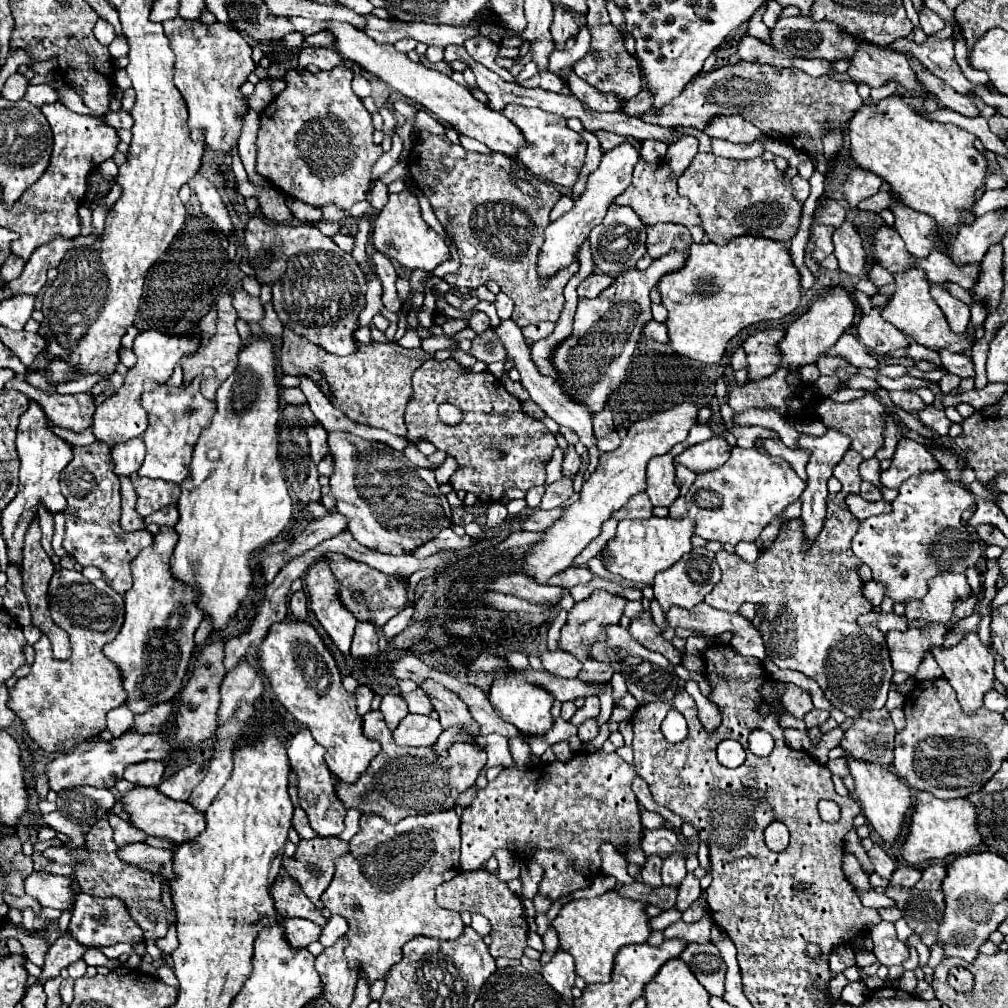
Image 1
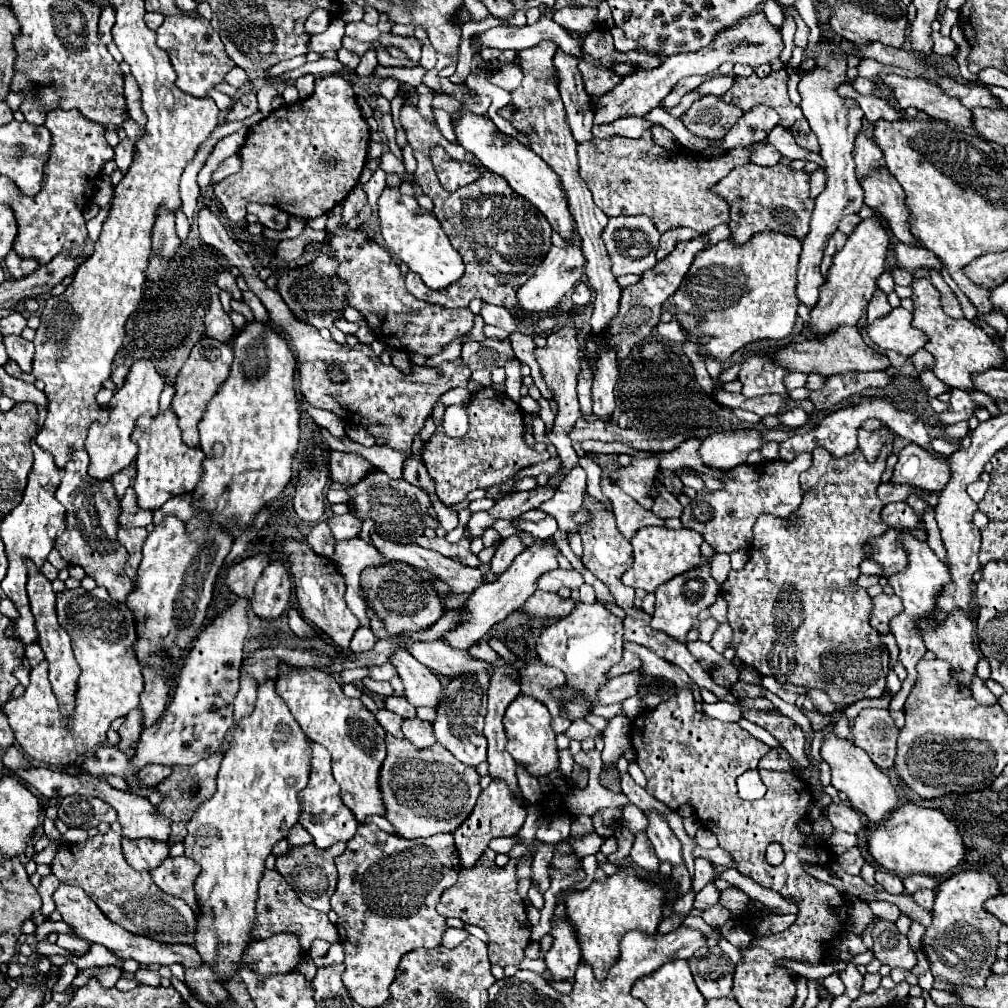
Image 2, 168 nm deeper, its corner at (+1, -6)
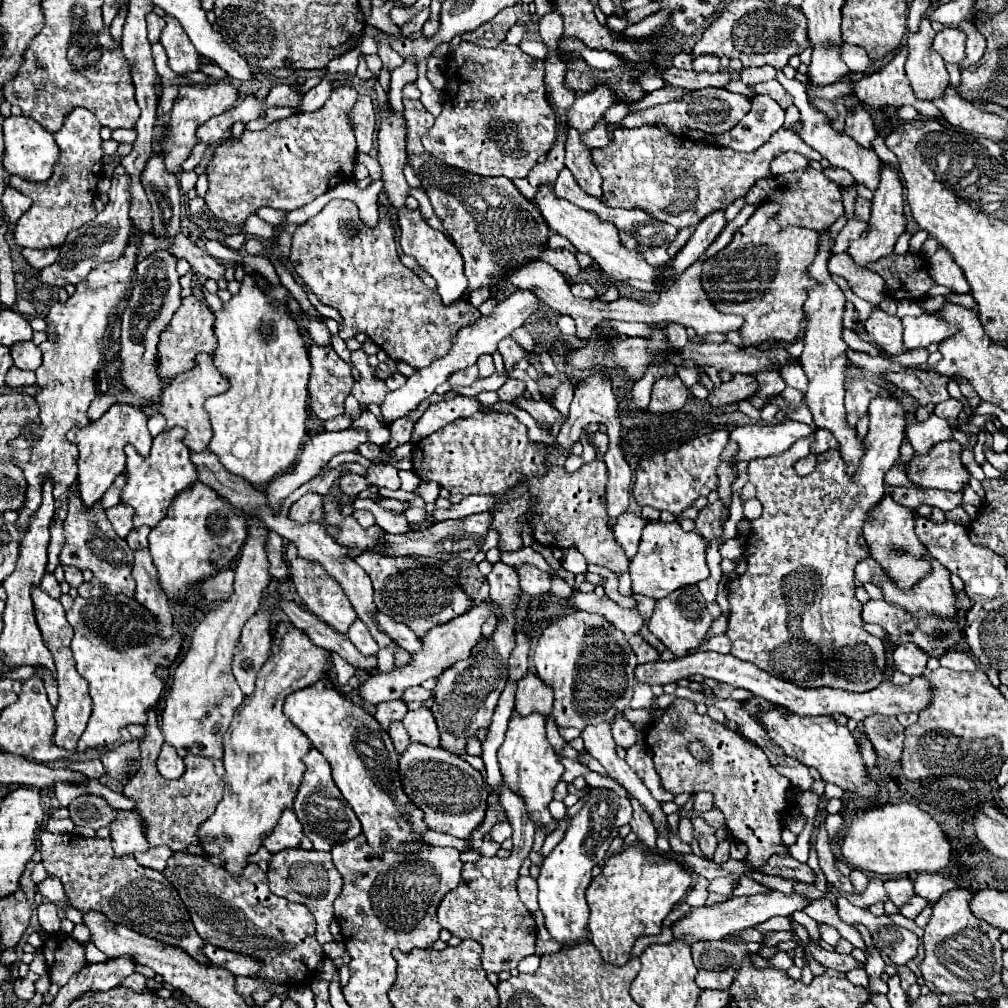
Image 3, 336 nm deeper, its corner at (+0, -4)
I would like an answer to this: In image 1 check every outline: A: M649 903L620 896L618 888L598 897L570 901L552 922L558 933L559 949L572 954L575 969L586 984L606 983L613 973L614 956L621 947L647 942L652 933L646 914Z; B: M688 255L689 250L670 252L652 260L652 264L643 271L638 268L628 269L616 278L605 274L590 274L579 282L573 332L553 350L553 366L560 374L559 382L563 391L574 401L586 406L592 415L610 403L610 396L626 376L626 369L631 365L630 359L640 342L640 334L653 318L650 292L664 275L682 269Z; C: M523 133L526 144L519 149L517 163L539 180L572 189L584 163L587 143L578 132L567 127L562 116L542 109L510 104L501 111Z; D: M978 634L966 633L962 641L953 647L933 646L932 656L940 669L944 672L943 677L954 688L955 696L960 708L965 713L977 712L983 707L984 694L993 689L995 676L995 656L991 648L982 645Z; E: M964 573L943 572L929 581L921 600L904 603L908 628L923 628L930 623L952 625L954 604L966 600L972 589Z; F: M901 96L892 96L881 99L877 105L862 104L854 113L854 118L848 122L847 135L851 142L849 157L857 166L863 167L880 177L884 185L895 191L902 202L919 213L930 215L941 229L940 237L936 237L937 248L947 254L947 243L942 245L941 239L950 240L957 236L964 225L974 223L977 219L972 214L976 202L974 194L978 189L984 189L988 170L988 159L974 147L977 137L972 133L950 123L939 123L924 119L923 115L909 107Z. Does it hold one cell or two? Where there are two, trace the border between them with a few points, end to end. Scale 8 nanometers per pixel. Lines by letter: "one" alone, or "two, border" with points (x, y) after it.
A: one
B: two, border (613, 278), (609, 285), (596, 296), (579, 298)
C: one
D: one
E: one
F: one

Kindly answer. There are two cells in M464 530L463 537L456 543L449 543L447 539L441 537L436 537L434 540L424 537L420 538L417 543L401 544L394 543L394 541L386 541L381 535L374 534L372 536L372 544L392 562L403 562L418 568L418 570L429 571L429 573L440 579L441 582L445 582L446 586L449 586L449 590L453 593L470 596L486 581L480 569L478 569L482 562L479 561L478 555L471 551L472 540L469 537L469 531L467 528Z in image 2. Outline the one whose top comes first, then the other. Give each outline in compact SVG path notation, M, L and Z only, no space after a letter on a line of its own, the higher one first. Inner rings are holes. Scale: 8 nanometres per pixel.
M467 528L464 530L463 537L456 543L449 543L447 539L441 537L436 537L434 540L429 540L429 538L424 537L420 538L417 543L421 545L421 547L425 547L425 549L435 550L438 553L445 555L445 557L450 557L462 565L478 568L482 562L479 561L478 555L475 555L475 553L471 551L472 540L469 537L469 531Z
M374 534L372 544L392 562L403 562L418 570L429 571L441 582L445 582L455 594L470 596L486 582L480 569L462 565L435 550L425 549L418 543L394 543Z

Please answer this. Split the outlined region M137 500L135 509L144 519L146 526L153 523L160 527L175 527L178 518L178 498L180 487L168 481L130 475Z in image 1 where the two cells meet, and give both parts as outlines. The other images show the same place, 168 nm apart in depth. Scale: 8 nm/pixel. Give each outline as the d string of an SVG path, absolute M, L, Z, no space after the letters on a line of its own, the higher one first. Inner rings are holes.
M137 473L130 475L129 479L136 493L135 509L142 518L170 504L177 504L180 498L180 487L174 483L141 477Z
M170 504L166 508L159 509L158 512L152 513L144 517L146 526L153 523L160 527L175 527L179 518L177 504Z

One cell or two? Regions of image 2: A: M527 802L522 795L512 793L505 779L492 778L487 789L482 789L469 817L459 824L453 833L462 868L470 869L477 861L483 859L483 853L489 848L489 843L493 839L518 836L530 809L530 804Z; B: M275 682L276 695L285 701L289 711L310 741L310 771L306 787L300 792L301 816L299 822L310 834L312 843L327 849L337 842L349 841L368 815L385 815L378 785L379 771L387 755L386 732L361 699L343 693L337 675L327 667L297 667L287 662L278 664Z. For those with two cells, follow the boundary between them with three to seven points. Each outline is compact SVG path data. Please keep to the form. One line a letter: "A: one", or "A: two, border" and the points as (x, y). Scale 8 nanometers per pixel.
A: one
B: two, border (310, 742), (318, 743), (329, 754), (331, 774), (339, 787), (340, 799), (360, 823)

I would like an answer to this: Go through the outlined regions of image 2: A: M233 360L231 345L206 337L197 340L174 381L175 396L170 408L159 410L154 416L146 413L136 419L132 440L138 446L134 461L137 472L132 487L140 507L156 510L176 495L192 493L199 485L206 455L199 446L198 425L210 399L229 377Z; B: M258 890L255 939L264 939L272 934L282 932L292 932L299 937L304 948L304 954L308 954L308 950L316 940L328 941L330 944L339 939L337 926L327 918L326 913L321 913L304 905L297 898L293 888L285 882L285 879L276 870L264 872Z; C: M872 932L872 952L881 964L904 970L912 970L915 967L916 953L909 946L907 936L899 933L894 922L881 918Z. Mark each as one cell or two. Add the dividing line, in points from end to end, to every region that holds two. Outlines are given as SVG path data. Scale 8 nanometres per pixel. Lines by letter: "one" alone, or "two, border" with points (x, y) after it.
A: two, border (170, 408), (177, 418), (182, 440), (191, 446), (198, 446)
B: one
C: one

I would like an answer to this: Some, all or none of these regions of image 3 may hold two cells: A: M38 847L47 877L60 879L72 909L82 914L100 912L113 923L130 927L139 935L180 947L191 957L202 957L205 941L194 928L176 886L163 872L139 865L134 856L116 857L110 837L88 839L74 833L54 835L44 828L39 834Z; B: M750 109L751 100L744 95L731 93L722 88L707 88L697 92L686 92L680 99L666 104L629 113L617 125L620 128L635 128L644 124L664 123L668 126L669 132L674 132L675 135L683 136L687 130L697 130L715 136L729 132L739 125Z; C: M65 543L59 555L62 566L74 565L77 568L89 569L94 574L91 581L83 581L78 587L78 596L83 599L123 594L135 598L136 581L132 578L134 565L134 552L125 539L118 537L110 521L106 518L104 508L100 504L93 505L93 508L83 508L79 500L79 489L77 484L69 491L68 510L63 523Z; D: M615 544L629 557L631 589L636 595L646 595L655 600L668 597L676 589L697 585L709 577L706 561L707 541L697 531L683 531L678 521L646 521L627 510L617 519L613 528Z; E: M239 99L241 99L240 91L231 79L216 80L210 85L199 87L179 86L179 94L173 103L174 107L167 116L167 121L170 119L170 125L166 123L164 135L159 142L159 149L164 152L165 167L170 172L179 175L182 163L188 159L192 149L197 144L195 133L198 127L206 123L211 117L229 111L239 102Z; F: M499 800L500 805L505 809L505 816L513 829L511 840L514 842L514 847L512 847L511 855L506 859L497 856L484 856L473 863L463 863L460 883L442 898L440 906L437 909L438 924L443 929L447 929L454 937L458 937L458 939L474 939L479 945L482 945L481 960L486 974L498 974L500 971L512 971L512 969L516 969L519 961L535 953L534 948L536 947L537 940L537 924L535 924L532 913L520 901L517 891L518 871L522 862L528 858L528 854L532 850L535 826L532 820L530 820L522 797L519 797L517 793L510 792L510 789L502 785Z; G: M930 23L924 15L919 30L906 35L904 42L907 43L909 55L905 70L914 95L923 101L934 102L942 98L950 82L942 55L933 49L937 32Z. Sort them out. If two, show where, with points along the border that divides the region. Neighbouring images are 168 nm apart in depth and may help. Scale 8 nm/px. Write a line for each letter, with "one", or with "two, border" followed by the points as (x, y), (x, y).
A: one
B: one
C: one
D: two, border (649, 522), (641, 531), (637, 550), (631, 560)
E: one
F: one
G: one

